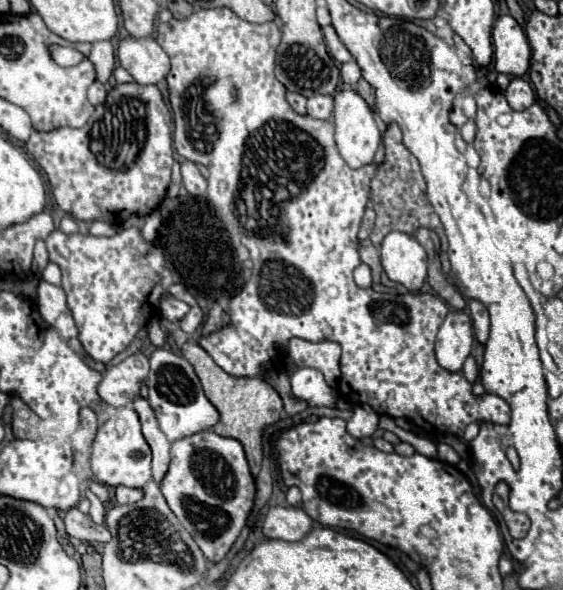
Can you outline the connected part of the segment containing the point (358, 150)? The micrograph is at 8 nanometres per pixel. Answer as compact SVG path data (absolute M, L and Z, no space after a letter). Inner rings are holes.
M340 91L334 95L334 125L336 125L336 145L342 159L352 167L358 169L374 161L376 149L380 145L380 129L376 125L372 109L356 91Z

